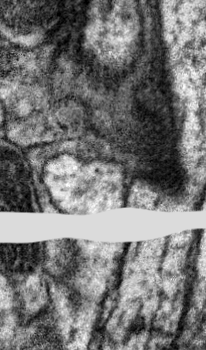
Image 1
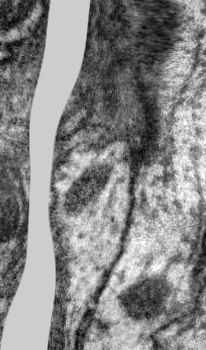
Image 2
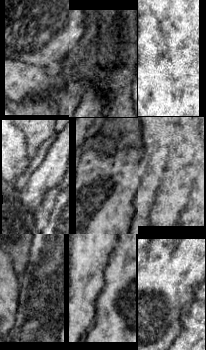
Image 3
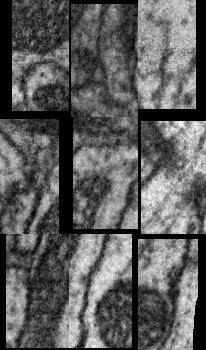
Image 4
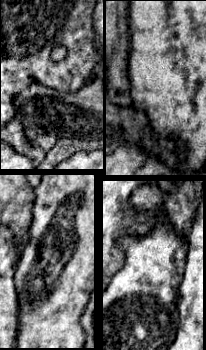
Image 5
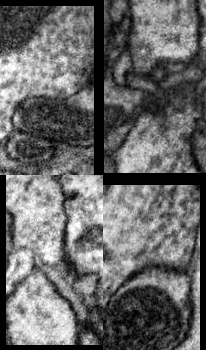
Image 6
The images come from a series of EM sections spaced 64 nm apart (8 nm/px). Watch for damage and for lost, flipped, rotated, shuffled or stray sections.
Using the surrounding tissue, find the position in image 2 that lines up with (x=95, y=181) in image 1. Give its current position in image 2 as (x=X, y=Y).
(x=103, y=176)

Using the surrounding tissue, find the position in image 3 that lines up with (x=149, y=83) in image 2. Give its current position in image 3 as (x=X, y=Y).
(x=143, y=95)

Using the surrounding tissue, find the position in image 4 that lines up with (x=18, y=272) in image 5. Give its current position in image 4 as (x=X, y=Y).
(x=35, y=263)

